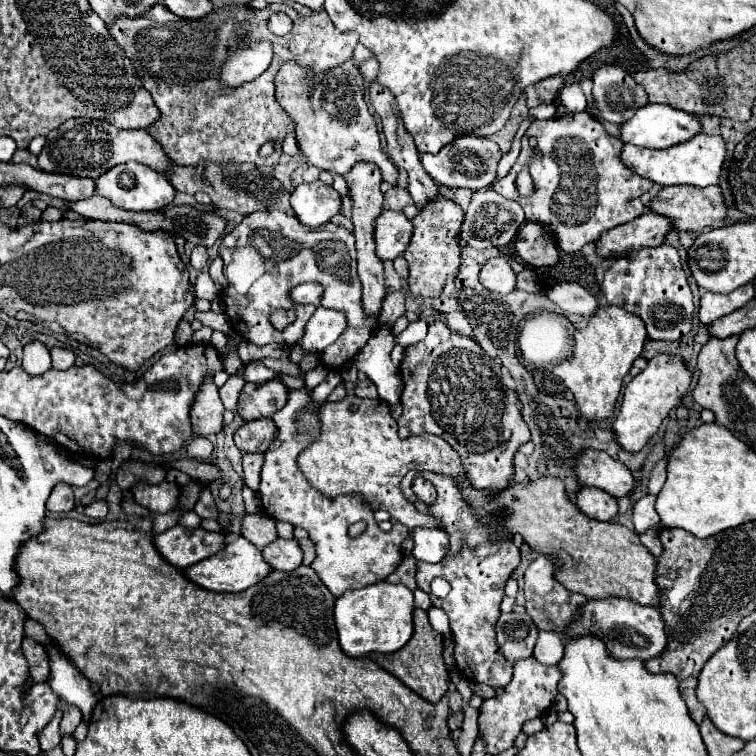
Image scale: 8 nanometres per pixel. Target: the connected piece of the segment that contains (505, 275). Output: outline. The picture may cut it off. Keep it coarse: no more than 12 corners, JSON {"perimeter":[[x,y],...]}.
{"perimeter":[[490,258],[480,282],[492,292],[508,294],[516,274],[504,258]]}

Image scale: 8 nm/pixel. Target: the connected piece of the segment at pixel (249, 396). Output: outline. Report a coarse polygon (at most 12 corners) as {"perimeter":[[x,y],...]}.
{"perimeter":[[280,380],[244,384],[238,414],[274,416],[288,400]]}

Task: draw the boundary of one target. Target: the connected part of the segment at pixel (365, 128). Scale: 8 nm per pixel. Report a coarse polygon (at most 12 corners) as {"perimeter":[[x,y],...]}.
{"perimeter":[[294,60],[276,100],[308,164],[346,176],[380,148],[356,62],[310,80]]}

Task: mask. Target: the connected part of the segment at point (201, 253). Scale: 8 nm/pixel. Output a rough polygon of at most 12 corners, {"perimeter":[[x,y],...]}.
{"perimeter":[[204,246],[192,250],[190,264],[204,270],[208,264],[208,250]]}

